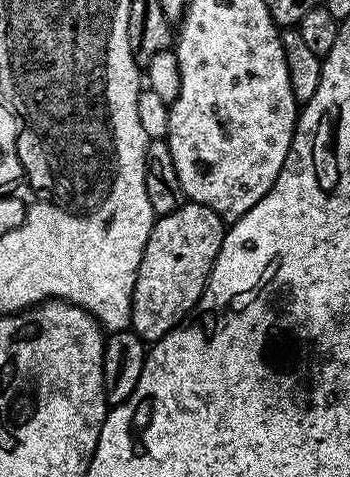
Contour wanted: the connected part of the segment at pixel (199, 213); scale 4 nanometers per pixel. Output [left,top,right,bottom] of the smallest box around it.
[130,200,224,343]

